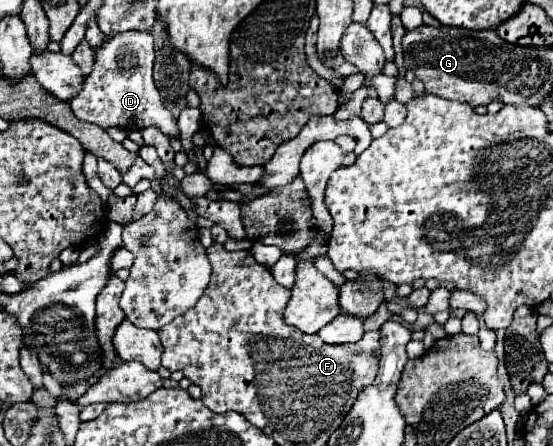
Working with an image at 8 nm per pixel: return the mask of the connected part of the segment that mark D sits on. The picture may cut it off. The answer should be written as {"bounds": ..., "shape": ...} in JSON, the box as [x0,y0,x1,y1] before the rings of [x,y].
{"bounds":[69,32,177,136],"shape":[[[121,32],[121,36],[107,36],[103,48],[97,52],[91,74],[83,82],[83,88],[69,100],[73,114],[79,120],[93,122],[105,130],[111,126],[141,130],[155,124],[163,134],[177,136],[177,120],[165,108],[151,76],[153,58],[153,36],[149,32]]]}

